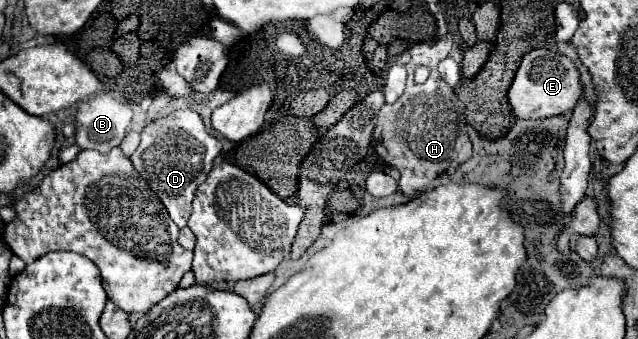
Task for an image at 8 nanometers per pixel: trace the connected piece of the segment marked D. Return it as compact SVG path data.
M180 109L164 119L150 123L142 131L142 141L132 155L136 171L148 181L152 191L168 209L172 221L182 229L192 211L192 199L200 183L206 181L214 157L220 153L220 141L204 129L200 115L192 109Z

